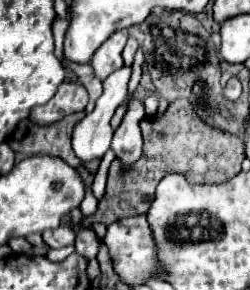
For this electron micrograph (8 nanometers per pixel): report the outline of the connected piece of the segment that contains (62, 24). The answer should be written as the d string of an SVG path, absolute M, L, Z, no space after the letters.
M56 16L54 24L52 24L52 32L54 32L54 40L56 40L56 56L62 56L62 42L64 42L64 34L68 28L68 18L60 18Z

